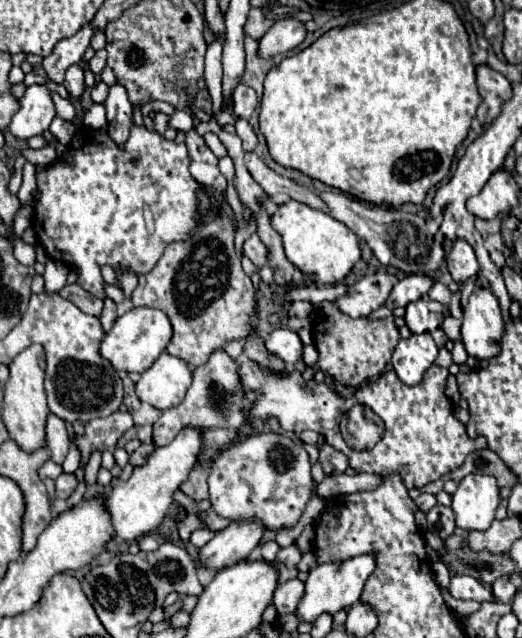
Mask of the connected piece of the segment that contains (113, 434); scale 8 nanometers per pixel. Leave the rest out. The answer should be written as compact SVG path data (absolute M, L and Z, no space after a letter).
M114 412L106 418L98 418L98 420L90 420L90 424L86 424L84 434L82 436L74 436L74 446L80 450L80 466L86 468L88 458L94 450L104 452L104 450L114 450L118 438L130 430L132 424L132 416L128 412Z

